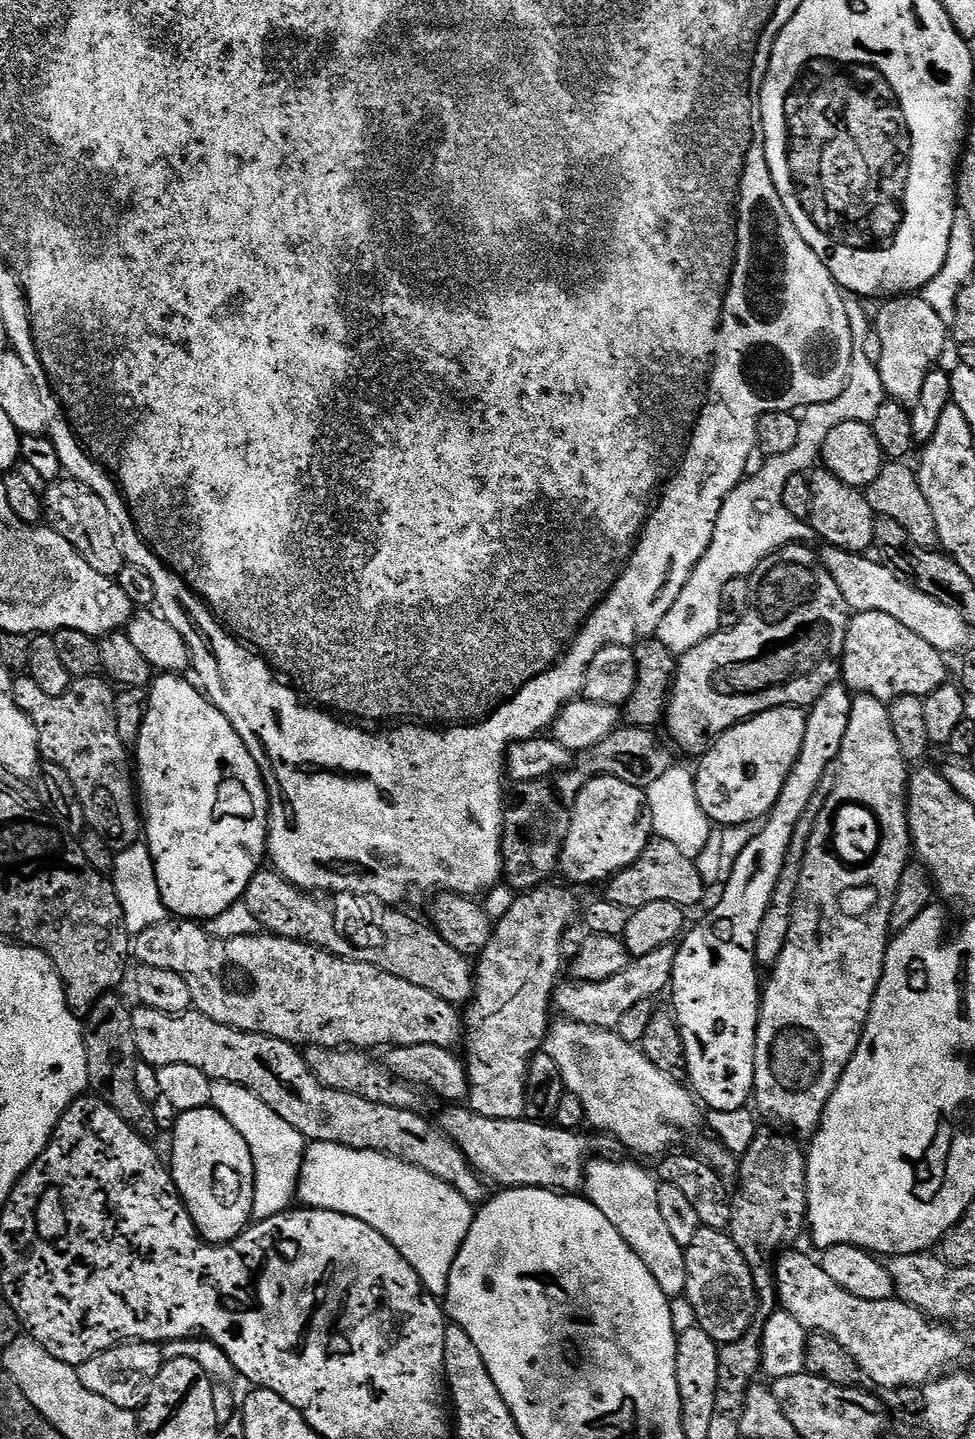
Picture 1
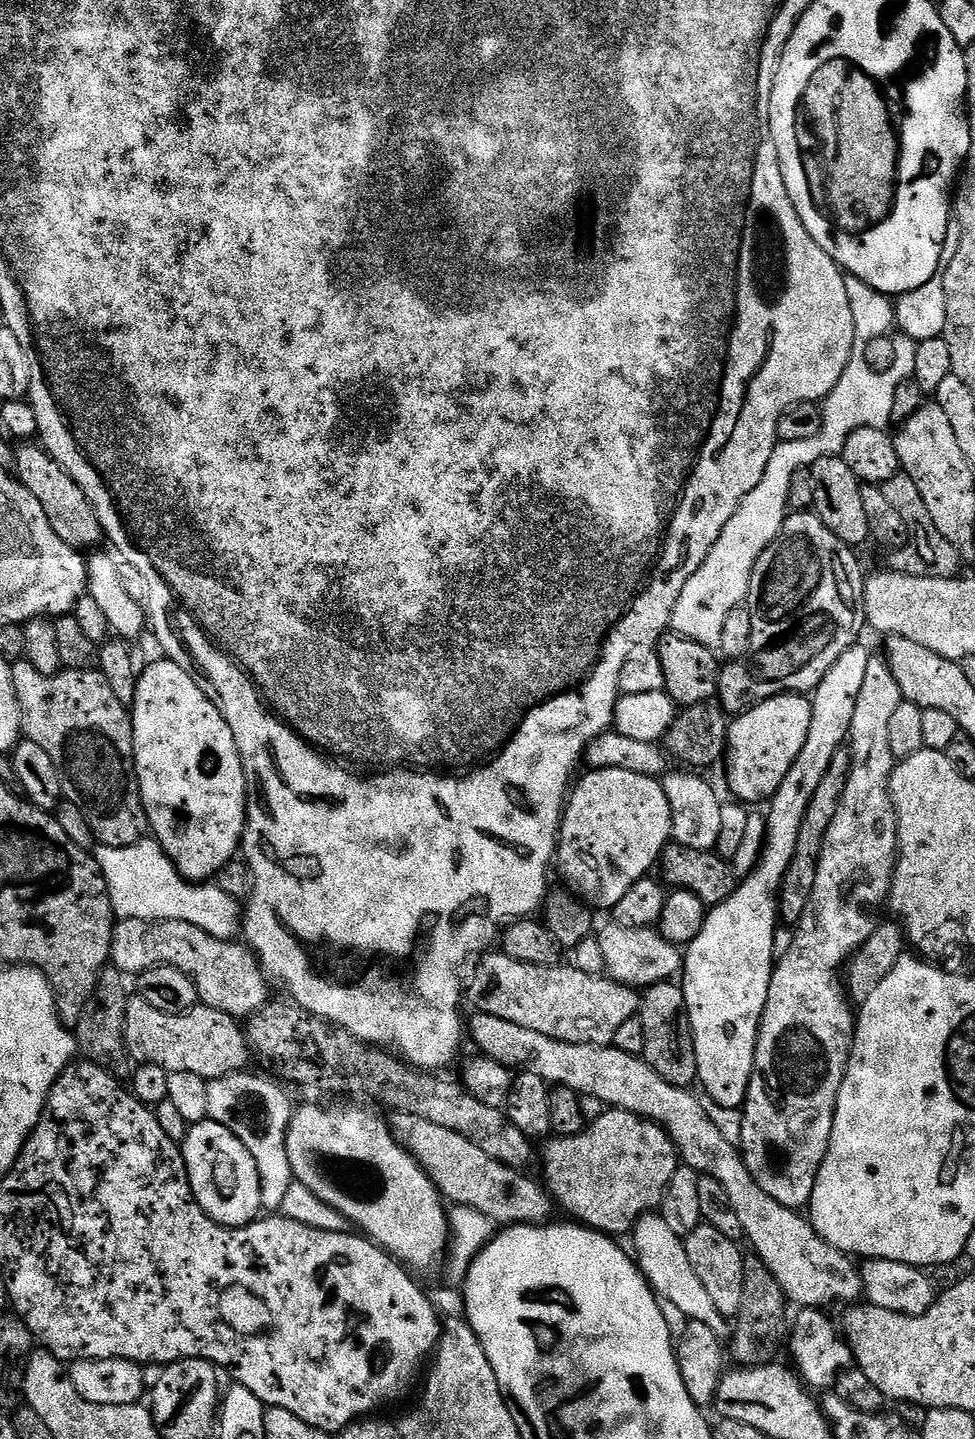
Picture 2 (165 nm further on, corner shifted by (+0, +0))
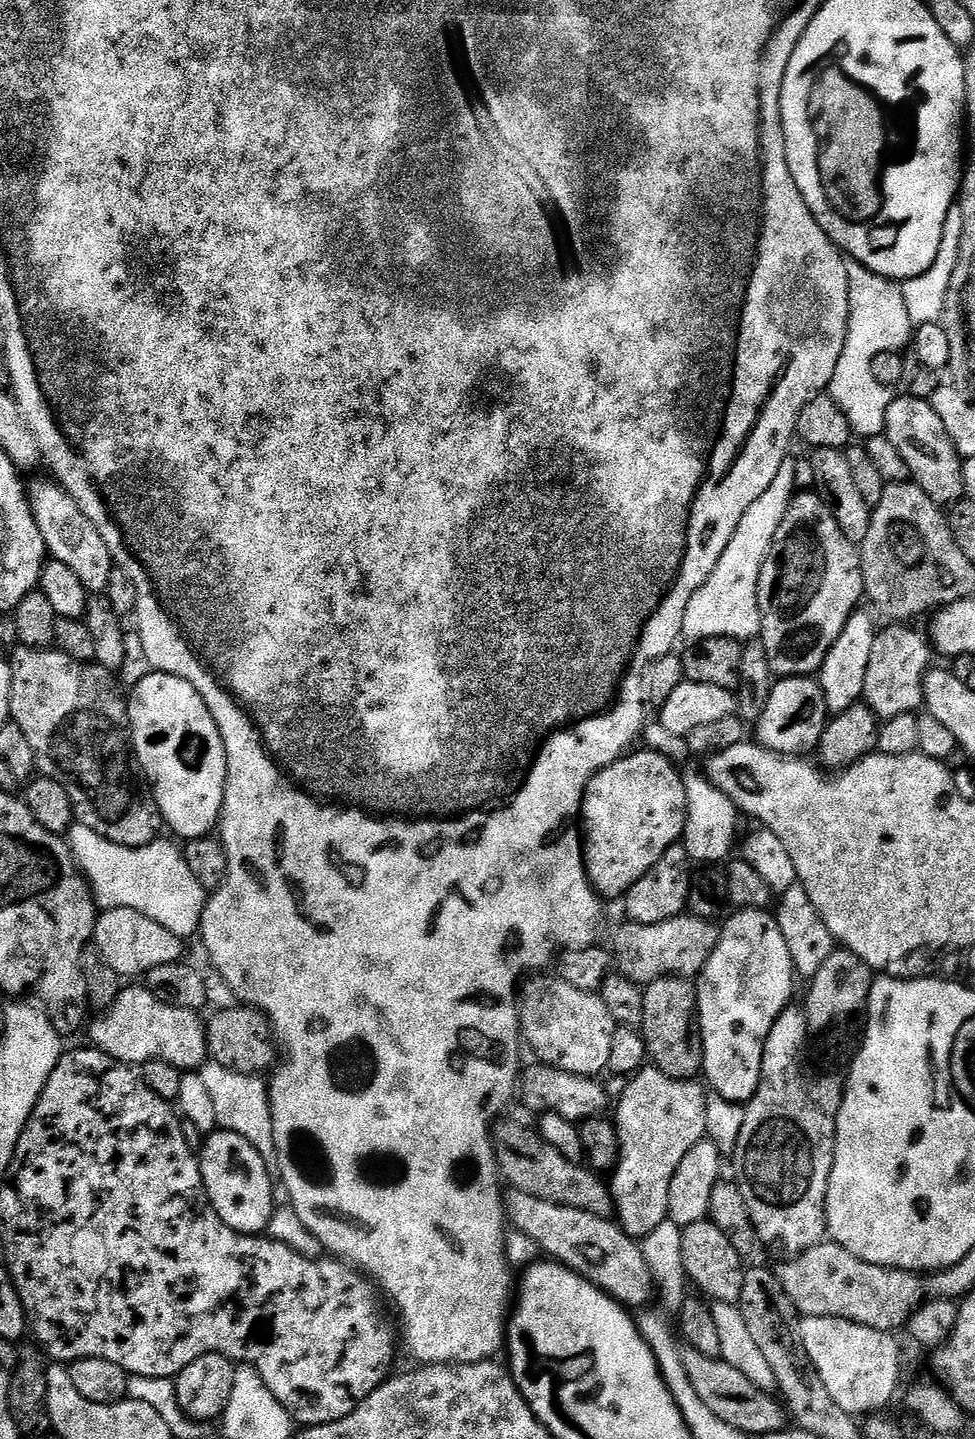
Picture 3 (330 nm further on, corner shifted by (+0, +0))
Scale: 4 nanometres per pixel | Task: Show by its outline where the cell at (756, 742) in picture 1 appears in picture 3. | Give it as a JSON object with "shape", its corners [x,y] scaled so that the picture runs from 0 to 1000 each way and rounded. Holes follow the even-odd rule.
{"shape":[[[805,470],[792,476],[792,482],[786,488],[786,493],[777,501],[774,514],[791,523],[803,525],[824,526],[838,519],[851,500],[845,481],[836,472],[828,470]]]}

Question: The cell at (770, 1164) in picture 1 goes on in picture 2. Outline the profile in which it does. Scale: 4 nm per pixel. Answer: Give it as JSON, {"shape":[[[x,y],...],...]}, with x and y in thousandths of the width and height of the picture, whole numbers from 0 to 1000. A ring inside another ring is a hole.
{"shape":[[[771,871],[763,876],[763,893],[761,894],[761,908],[753,915],[753,928],[750,929],[749,942],[756,945],[759,951],[781,951],[783,948],[793,947],[797,944],[796,939],[800,931],[796,928],[804,920],[804,906],[806,901],[798,888],[779,876],[778,873]]]}

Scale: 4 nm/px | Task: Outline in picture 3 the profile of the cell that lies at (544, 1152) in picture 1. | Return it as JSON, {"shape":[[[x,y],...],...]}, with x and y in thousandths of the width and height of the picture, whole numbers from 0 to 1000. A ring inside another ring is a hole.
{"shape":[[[672,741],[657,742],[641,753],[644,754],[636,762],[636,768],[632,770],[632,776],[630,775],[632,787],[636,792],[636,807],[627,815],[626,828],[631,847],[646,860],[663,860],[667,855],[675,855],[675,852],[679,852],[679,849],[685,847],[687,821],[691,819],[691,813],[695,813],[699,805],[704,805],[704,802],[708,802],[708,799],[712,799],[712,796],[725,790],[726,762],[723,754],[714,753],[718,752],[710,749],[687,749],[678,742]]]}

